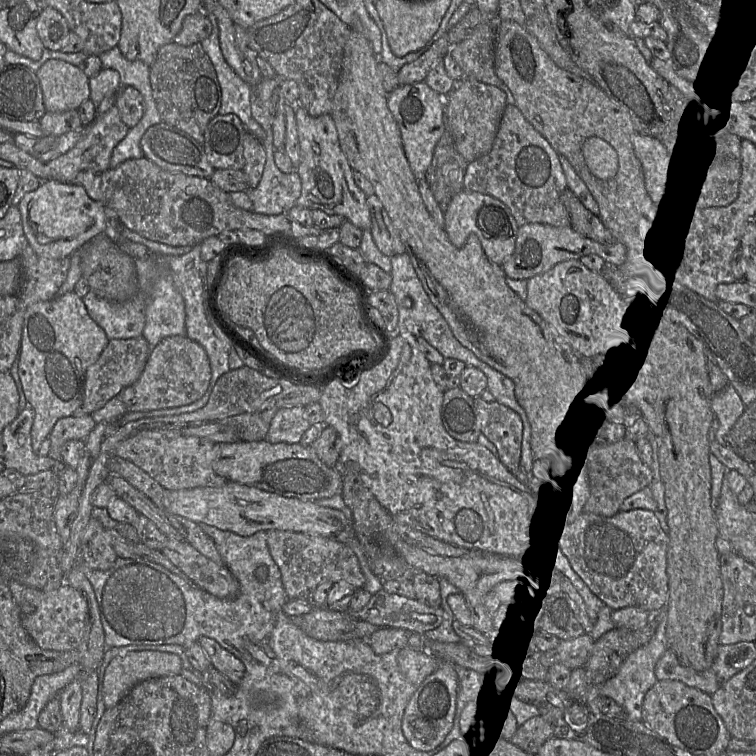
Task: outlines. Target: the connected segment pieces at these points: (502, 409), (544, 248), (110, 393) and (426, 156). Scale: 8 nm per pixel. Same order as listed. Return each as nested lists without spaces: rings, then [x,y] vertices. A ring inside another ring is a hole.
[[[481,396],[474,398],[478,428],[495,446],[501,462],[519,480],[527,483],[526,472],[521,468],[523,423],[520,416],[508,406],[487,402]]]
[[[530,223],[519,227],[514,252],[502,263],[502,269],[511,279],[530,279],[551,269],[565,260],[576,260],[584,255],[597,254],[607,264],[620,266],[626,260],[627,250],[623,243],[615,241],[602,244],[593,241],[571,226],[554,227],[546,224]]]
[[[143,336],[109,340],[97,361],[86,370],[83,400],[73,415],[91,415],[123,389],[134,384],[145,368],[150,351],[149,345]]]
[[[425,82],[398,86],[387,96],[388,108],[401,133],[405,156],[417,180],[425,179],[434,149],[446,130],[443,97]]]

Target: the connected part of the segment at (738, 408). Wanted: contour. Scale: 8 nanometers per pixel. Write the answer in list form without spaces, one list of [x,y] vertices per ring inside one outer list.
[[[727,385],[712,398],[712,409],[718,419],[719,428],[715,437],[721,445],[727,445],[727,435],[745,410],[745,405],[732,385]]]

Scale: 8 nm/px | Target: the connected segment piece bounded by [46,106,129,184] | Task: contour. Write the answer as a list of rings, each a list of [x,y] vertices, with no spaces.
[[[112,106],[108,111],[102,114],[97,113],[96,107],[96,117],[94,121],[90,125],[84,126],[84,128],[81,130],[76,130],[82,131],[82,137],[79,139],[76,145],[65,154],[46,163],[48,168],[48,179],[70,184],[76,175],[82,171],[101,173],[108,170],[110,168],[110,159],[113,149],[122,139],[124,139],[128,133],[128,130],[129,128],[122,122],[116,106]]]

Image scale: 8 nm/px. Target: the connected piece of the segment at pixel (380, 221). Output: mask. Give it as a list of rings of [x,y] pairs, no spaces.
[[[375,194],[367,197],[371,214],[371,234],[377,248],[387,257],[405,253],[405,247],[394,229],[385,209]]]

